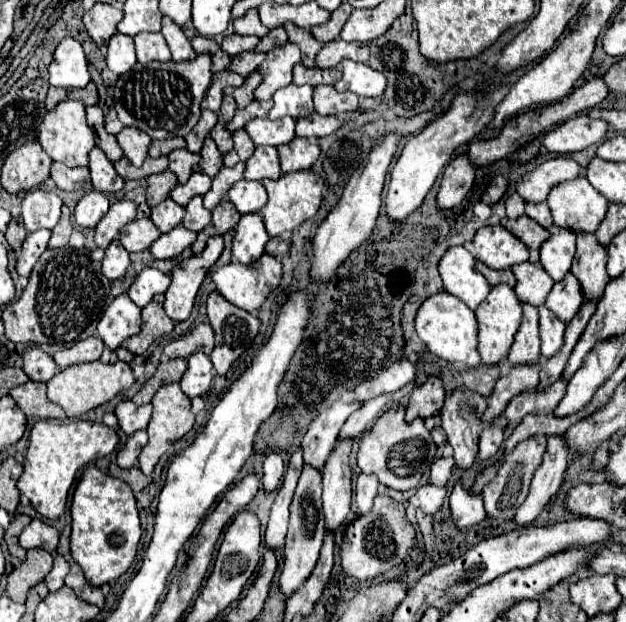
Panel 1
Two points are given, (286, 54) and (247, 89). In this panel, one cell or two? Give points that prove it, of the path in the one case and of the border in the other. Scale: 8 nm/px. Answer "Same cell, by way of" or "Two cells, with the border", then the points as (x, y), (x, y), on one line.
Two cells, with the border (255, 100), (255, 91), (257, 90), (257, 87), (262, 83), (262, 75), (258, 71)

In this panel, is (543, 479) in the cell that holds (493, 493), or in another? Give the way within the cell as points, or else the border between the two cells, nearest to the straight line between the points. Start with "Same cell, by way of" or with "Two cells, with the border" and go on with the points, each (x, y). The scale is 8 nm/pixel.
Two cells, with the border (512, 521), (517, 509), (523, 504), (523, 501), (525, 501), (529, 494), (530, 484), (535, 471), (543, 463), (547, 438)

